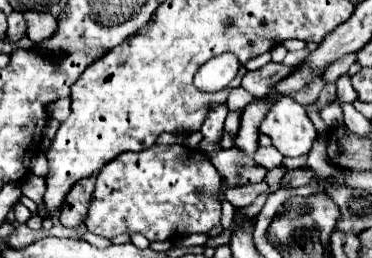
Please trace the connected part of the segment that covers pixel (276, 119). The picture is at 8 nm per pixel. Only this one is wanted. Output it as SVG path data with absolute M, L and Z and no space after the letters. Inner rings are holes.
M288 96L278 98L278 102L270 106L270 114L266 114L266 118L262 120L260 132L270 136L274 148L282 156L290 158L308 154L316 138L312 120L306 116L304 108Z

